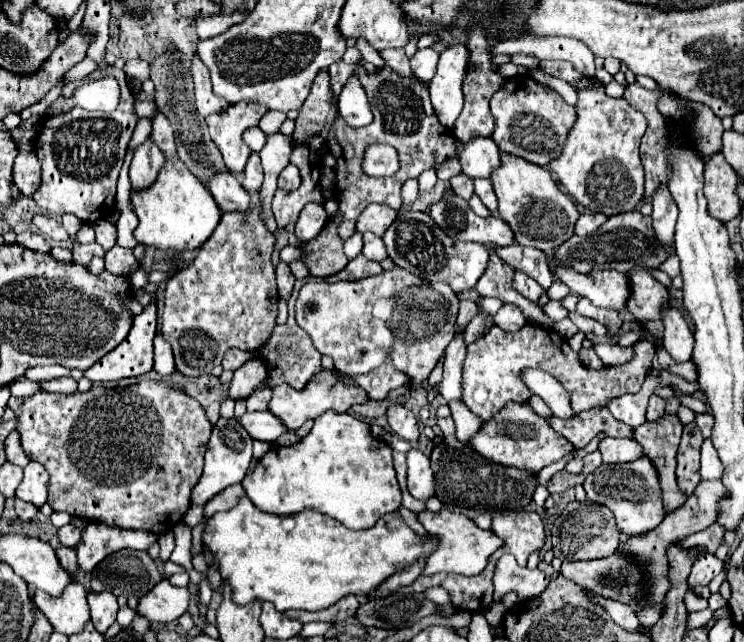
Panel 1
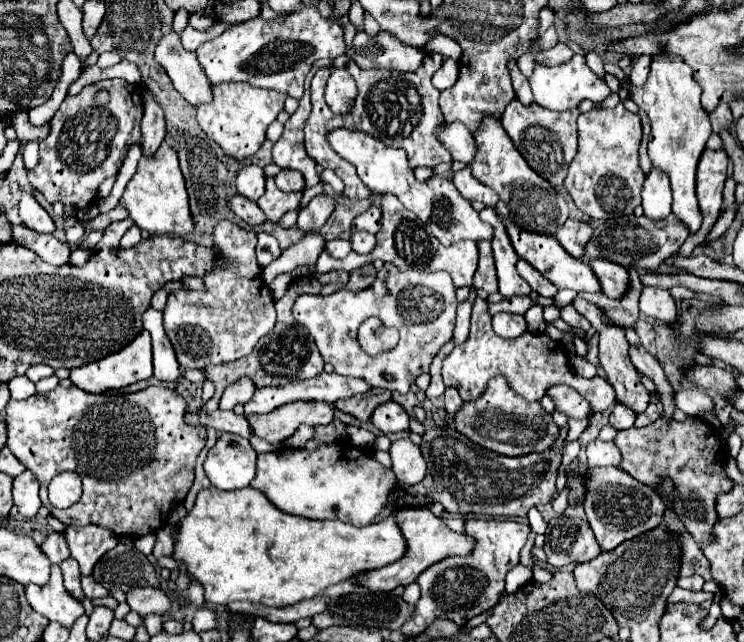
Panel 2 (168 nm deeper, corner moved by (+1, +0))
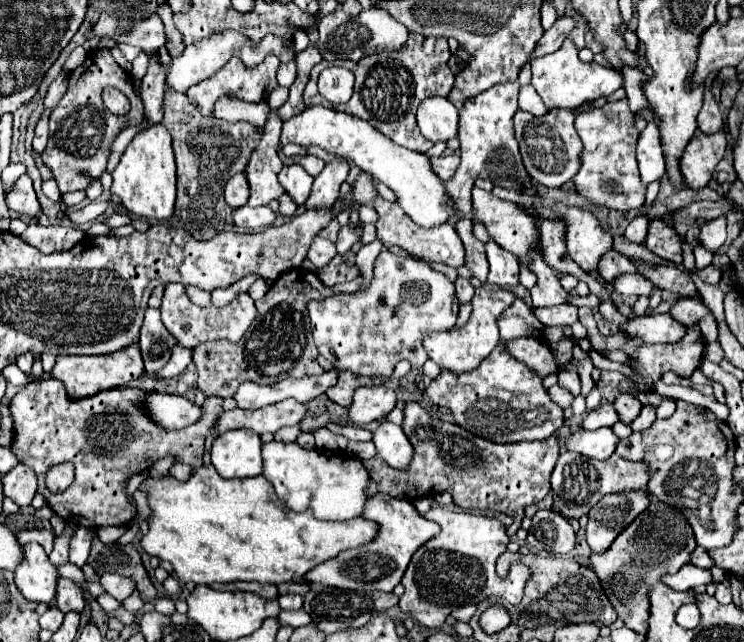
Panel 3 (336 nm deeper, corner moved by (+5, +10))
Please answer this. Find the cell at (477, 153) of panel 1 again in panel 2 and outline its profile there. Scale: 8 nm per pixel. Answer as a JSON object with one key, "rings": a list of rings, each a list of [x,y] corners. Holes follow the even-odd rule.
{"rings":[[[445,124],[445,128],[441,130],[441,142],[451,152],[453,160],[459,160],[467,166],[477,154],[475,138],[463,124]]]}

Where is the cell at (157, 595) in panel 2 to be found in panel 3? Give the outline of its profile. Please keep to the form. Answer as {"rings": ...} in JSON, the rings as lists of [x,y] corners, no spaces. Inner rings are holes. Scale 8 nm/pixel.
{"rings":[[[101,574],[99,584],[103,586],[103,590],[107,594],[111,594],[119,602],[123,602],[135,590],[133,580],[125,578],[125,576],[119,576],[119,574]]]}

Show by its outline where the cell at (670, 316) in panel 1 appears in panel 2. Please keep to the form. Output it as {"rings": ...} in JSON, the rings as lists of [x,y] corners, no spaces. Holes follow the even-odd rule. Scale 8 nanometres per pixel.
{"rings":[[[643,288],[639,310],[667,326],[673,326],[677,322],[675,300],[671,298],[669,290],[663,290],[663,288]]]}

